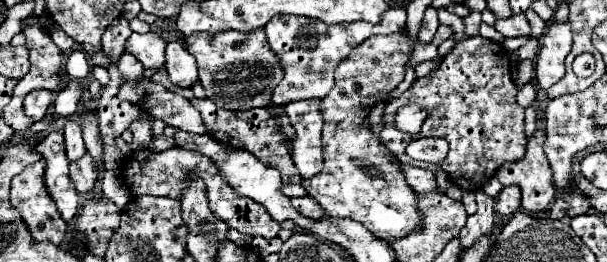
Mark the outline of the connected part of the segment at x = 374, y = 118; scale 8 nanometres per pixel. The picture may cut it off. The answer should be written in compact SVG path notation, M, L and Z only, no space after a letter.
M407 29L391 33L391 35L375 35L369 41L363 41L357 49L349 53L335 69L335 87L321 99L319 111L323 115L323 157L325 165L323 171L309 181L305 181L305 189L309 189L309 197L319 201L319 205L333 217L349 217L353 221L363 223L371 233L385 239L387 243L409 235L419 223L421 215L417 215L417 195L405 183L401 173L401 165L391 161L389 151L379 141L379 131L383 125L384 98L393 91L405 77L405 67L409 55L413 51L413 39L409 37Z

